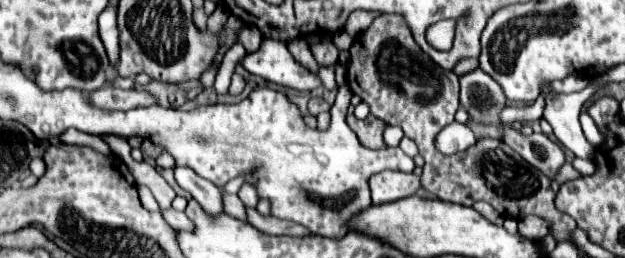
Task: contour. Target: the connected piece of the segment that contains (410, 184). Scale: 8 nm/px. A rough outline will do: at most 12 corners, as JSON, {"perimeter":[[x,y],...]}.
{"perimeter":[[382,171],[372,175],[372,203],[414,195],[420,177]]}

